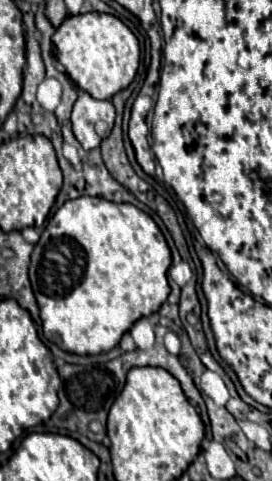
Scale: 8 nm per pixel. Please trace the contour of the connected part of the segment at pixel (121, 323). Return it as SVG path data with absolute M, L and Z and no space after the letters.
M91 196L67 200L47 222L29 264L29 280L41 310L45 338L71 354L109 352L139 318L151 316L167 300L171 292L167 282L169 266L171 250L165 236L143 210L133 204L117 204Z

